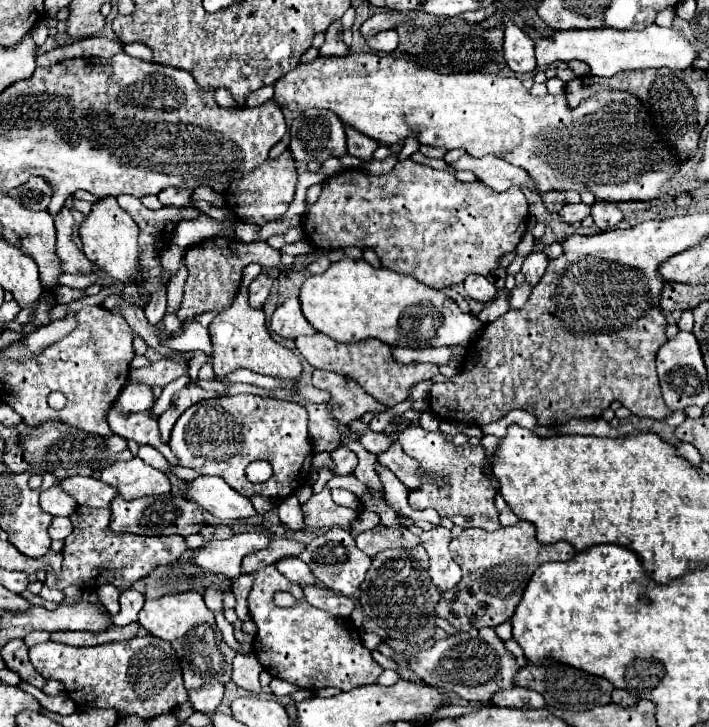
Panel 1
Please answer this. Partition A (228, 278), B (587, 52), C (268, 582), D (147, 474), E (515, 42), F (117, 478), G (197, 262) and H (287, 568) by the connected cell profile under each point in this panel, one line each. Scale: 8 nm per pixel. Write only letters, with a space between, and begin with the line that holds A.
A G
B
C
D F
E
H

